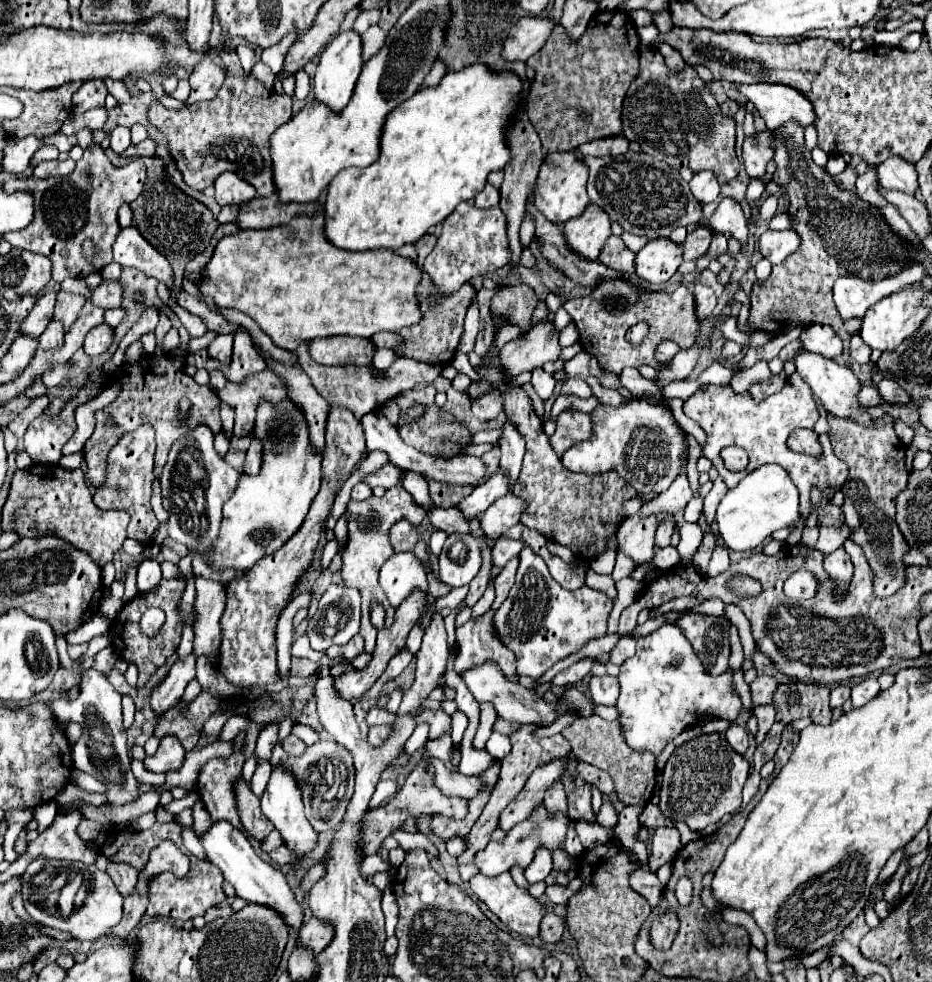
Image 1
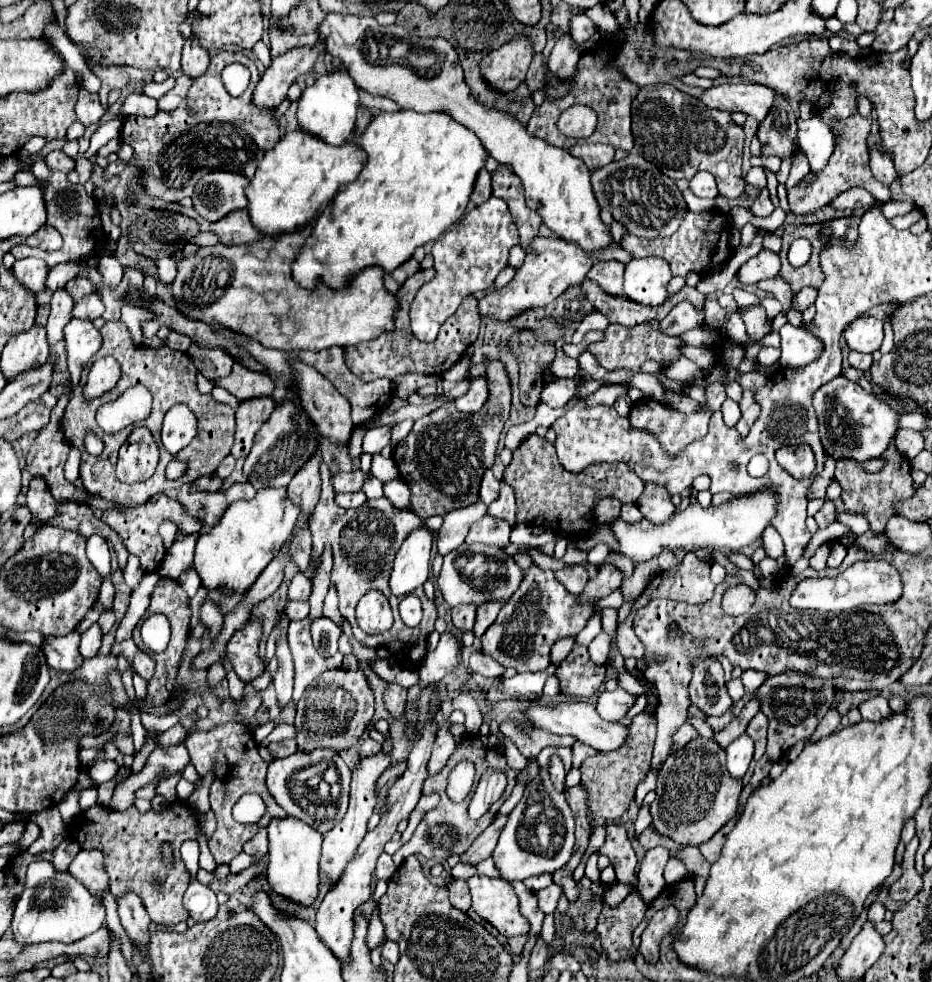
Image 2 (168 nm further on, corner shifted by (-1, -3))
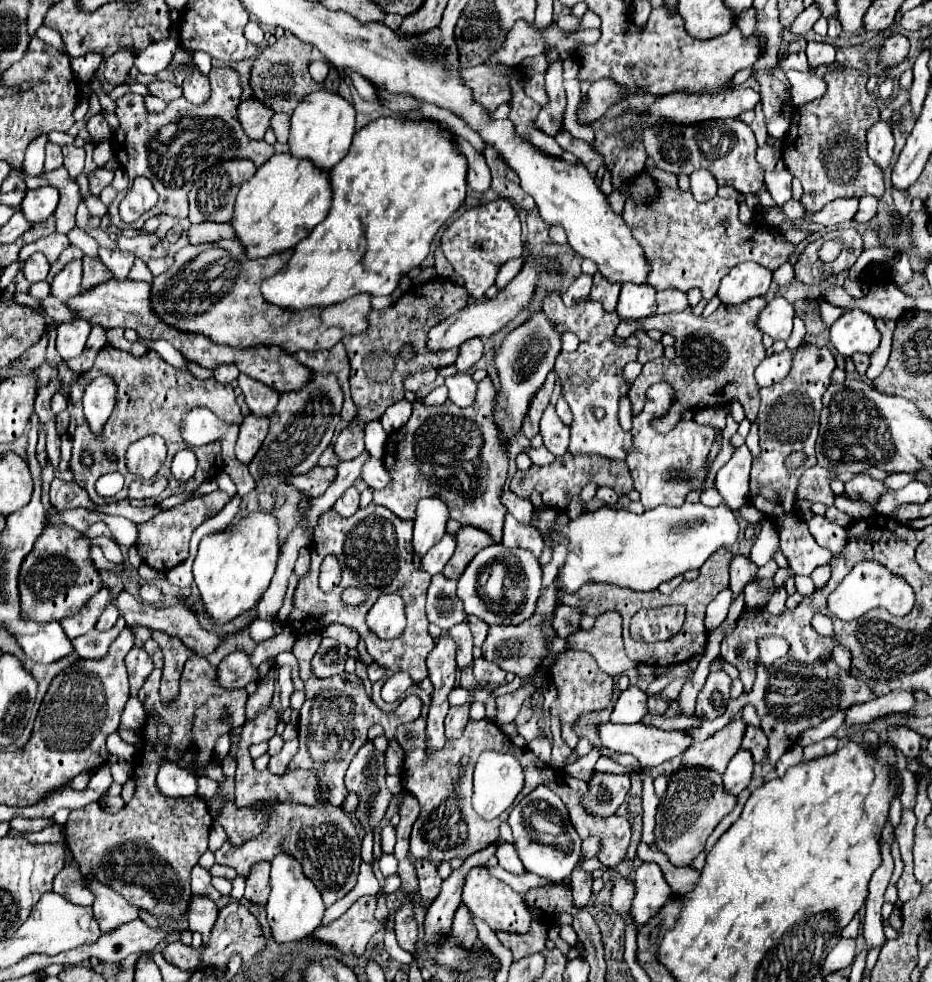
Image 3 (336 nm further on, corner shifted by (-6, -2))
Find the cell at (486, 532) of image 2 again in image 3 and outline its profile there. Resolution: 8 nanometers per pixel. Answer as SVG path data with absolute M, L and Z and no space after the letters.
M462 527L458 533L456 533L456 551L454 555L450 557L450 561L446 563L442 575L446 579L458 579L462 575L462 571L466 569L466 565L474 559L474 555L478 551L482 551L484 547L492 545L492 537L480 529L474 529L474 527Z

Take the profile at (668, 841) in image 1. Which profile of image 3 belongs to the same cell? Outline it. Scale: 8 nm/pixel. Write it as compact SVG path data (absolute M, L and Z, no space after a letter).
M642 863L634 875L634 899L630 905L630 917L636 929L644 927L666 903L672 899L672 891L662 877L656 863Z

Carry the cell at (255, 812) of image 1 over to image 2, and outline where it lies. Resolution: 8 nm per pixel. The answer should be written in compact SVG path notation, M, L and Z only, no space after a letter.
M259 828L257 834L253 836L253 840L249 840L245 846L243 846L243 852L247 854L253 854L255 856L255 862L267 854L267 830L265 828Z

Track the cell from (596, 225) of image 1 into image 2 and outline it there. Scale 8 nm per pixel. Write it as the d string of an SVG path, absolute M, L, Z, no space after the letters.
M539 238L533 242L533 248L537 250L537 256L533 258L527 254L523 266L515 272L513 280L505 288L501 290L493 288L485 292L485 296L479 300L479 312L483 316L495 318L495 320L509 320L527 308L547 306L551 300L563 294L569 286L581 284L589 268L593 266L593 252L585 252L585 248L577 244L569 244L569 240Z

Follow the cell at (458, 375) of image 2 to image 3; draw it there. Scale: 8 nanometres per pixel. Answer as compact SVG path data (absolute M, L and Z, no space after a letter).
M472 339L472 341L466 341L462 347L460 347L460 353L458 353L458 361L456 361L456 367L460 373L466 373L470 367L476 365L476 361L482 357L482 341L480 339Z

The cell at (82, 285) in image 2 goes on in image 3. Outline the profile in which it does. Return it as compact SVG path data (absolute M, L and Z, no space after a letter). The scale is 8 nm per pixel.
M84 257L84 281L82 289L90 289L102 281L108 281L112 271L98 257Z

